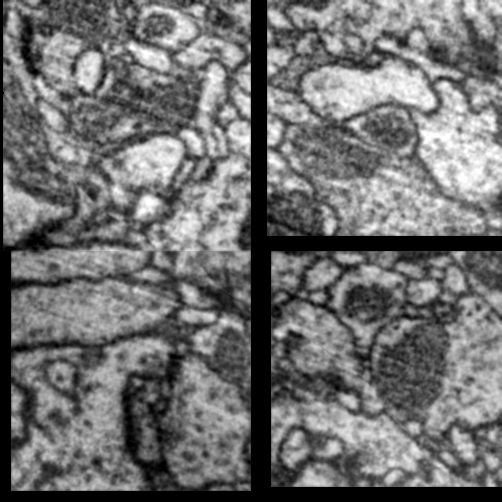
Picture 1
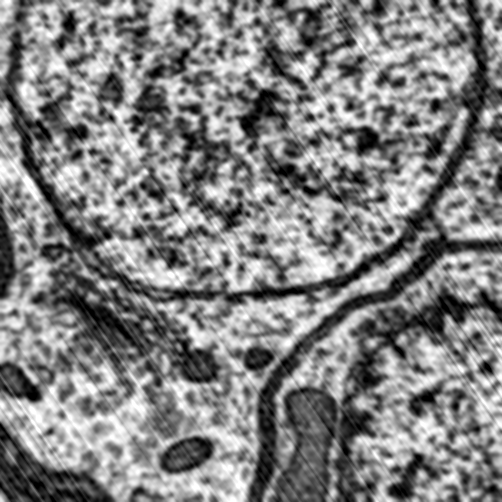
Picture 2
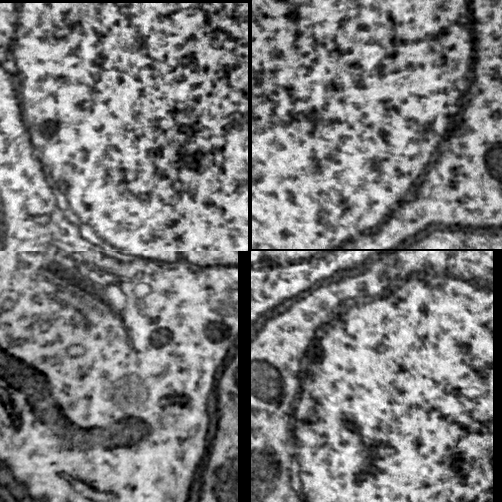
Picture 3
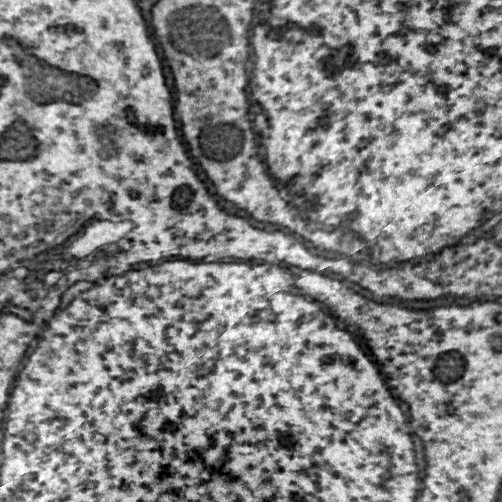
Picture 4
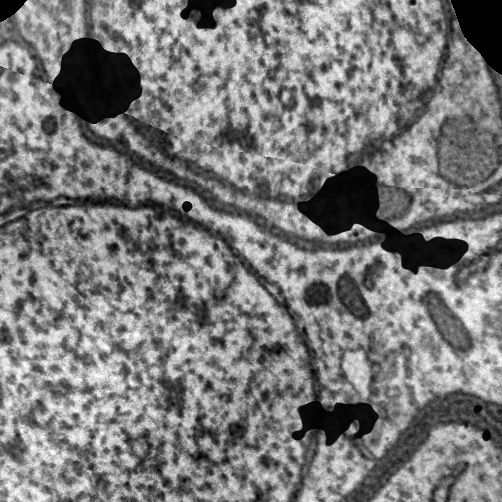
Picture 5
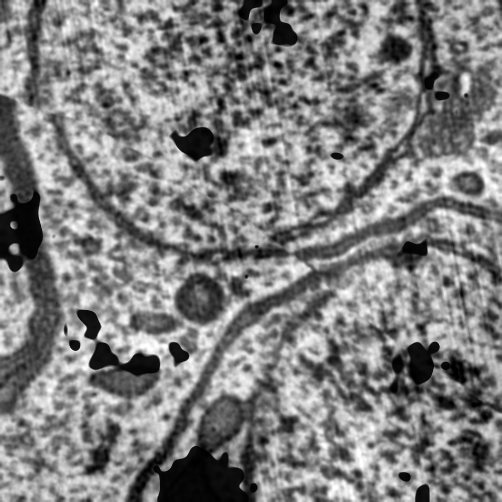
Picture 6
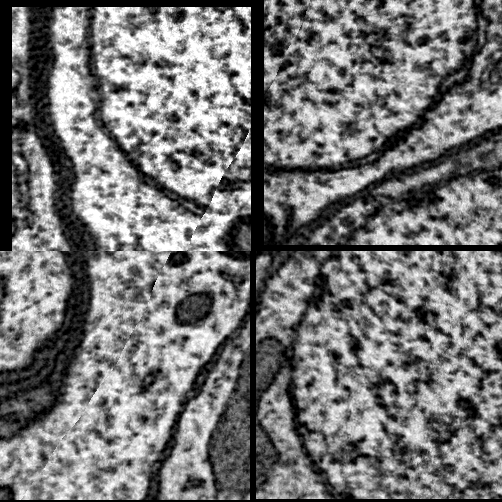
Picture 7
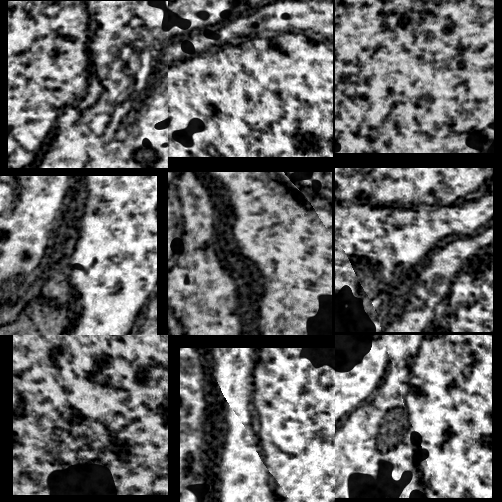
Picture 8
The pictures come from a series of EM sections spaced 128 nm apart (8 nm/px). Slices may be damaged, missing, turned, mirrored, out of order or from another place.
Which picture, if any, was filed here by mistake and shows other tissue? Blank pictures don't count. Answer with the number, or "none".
1

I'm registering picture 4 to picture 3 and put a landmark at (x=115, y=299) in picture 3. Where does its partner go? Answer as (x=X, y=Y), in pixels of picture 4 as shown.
(x=92, y=226)

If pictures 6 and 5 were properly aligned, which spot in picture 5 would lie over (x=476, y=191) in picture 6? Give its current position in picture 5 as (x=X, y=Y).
(x=55, y=121)

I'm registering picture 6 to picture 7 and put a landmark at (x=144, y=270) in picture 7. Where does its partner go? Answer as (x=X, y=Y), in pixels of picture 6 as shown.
(x=124, y=305)

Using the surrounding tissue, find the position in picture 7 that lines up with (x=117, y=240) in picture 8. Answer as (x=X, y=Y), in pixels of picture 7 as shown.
(x=149, y=335)

